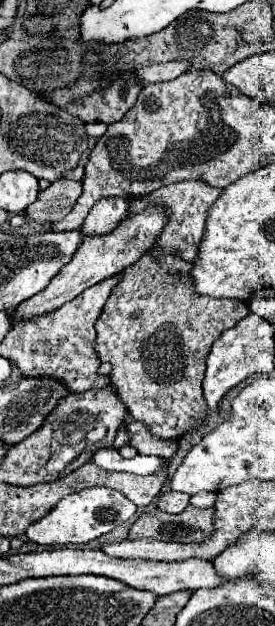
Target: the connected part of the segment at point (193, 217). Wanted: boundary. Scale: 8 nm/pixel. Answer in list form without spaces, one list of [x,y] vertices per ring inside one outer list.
[[[187,180],[187,182],[179,182],[179,184],[169,184],[163,186],[143,198],[137,198],[131,202],[129,212],[141,212],[145,210],[145,206],[149,204],[163,204],[165,208],[169,208],[169,222],[163,230],[163,234],[157,238],[155,248],[163,250],[163,252],[173,252],[179,258],[185,258],[187,262],[193,262],[199,254],[199,244],[201,238],[205,234],[205,222],[207,222],[207,210],[209,206],[221,196],[219,188],[213,188],[201,180]]]

